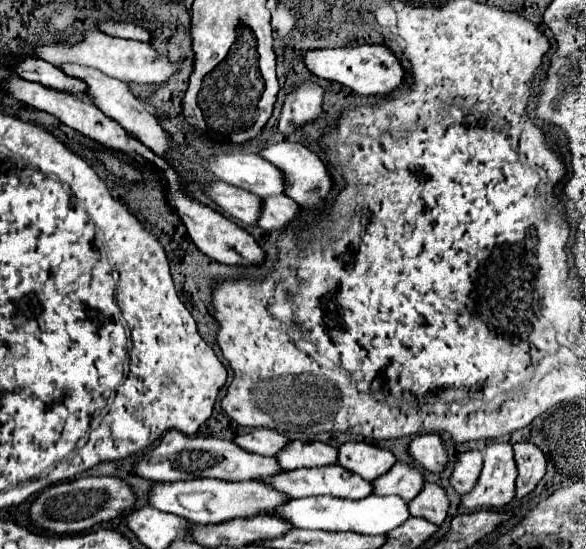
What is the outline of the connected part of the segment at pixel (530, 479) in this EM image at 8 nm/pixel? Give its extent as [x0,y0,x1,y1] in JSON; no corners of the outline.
[513,442,547,498]

